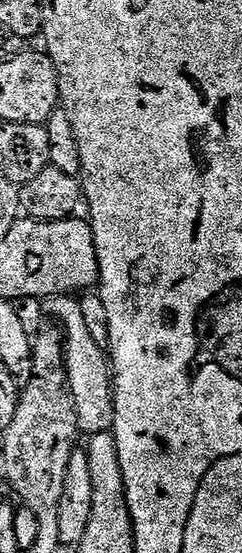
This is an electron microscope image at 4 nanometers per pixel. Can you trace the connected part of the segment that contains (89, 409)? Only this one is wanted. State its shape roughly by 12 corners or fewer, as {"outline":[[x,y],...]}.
{"outline":[[76,296],[43,305],[65,337],[82,434],[113,427],[113,379]]}

